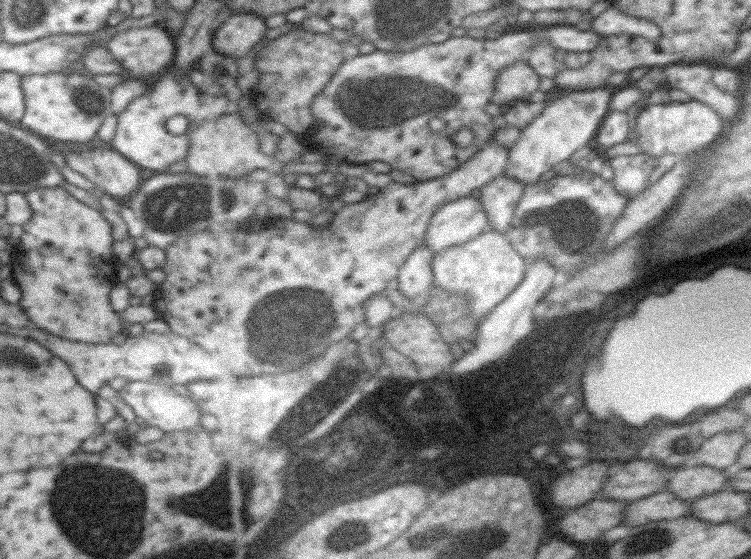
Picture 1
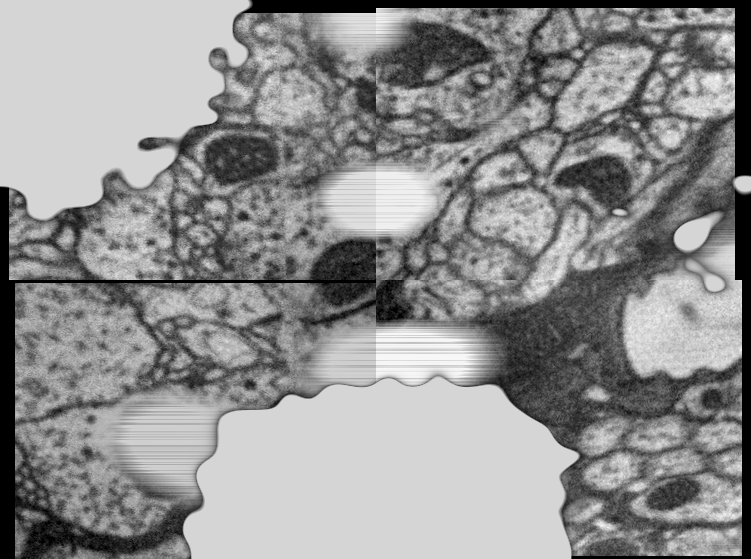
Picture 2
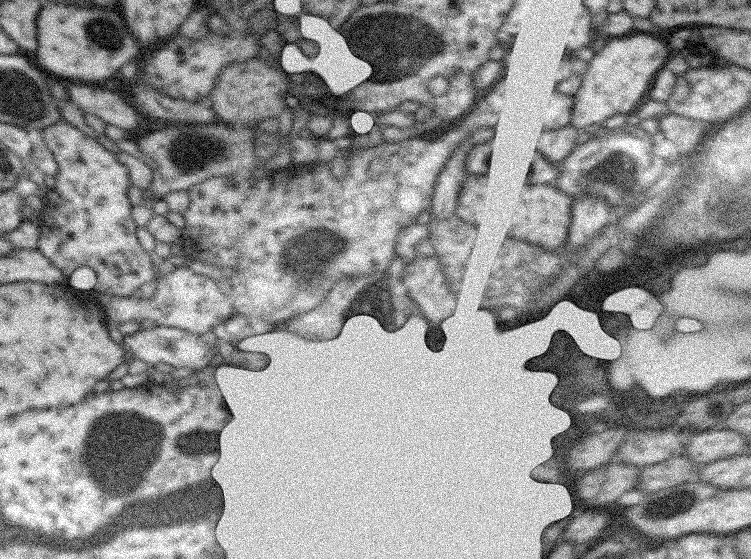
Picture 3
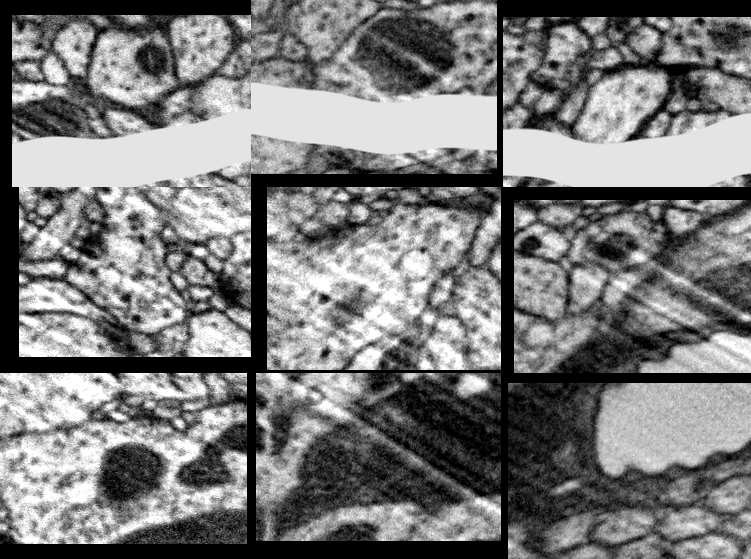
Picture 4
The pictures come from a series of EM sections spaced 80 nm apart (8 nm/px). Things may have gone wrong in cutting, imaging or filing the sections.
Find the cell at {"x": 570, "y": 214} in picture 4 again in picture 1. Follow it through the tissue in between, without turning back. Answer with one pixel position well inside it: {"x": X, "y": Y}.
{"x": 501, "y": 198}

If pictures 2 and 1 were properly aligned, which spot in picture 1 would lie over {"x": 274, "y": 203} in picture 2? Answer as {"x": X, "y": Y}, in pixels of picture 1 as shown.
{"x": 210, "y": 251}

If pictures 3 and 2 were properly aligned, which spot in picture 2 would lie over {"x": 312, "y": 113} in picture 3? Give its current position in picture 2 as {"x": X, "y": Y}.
{"x": 353, "y": 121}

